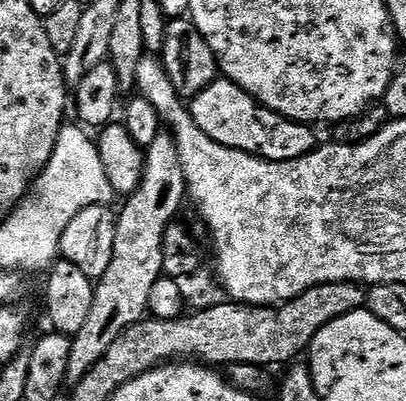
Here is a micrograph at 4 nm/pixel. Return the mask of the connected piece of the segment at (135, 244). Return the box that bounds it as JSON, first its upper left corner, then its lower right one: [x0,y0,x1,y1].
[65,133,187,385]

